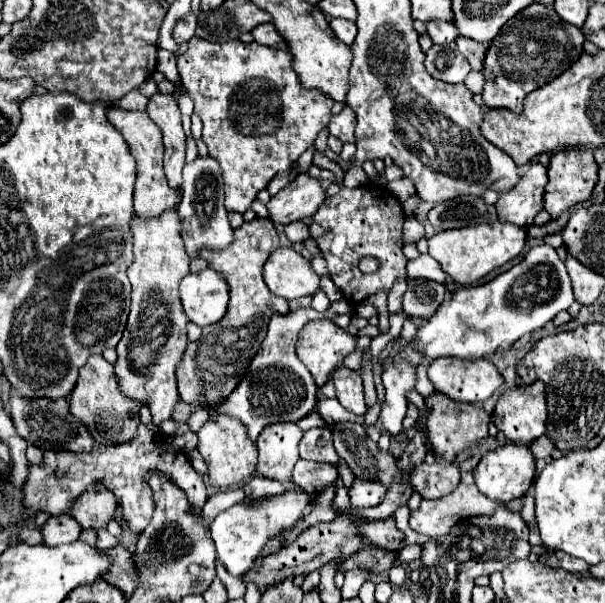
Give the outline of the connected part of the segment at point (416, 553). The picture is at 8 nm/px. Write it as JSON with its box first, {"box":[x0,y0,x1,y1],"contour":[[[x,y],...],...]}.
{"box":[397,545,423,563],"contour":[[[405,545],[405,547],[399,551],[399,555],[397,555],[399,563],[409,563],[409,561],[419,559],[419,557],[421,557],[421,549],[423,549],[423,545]]]}

